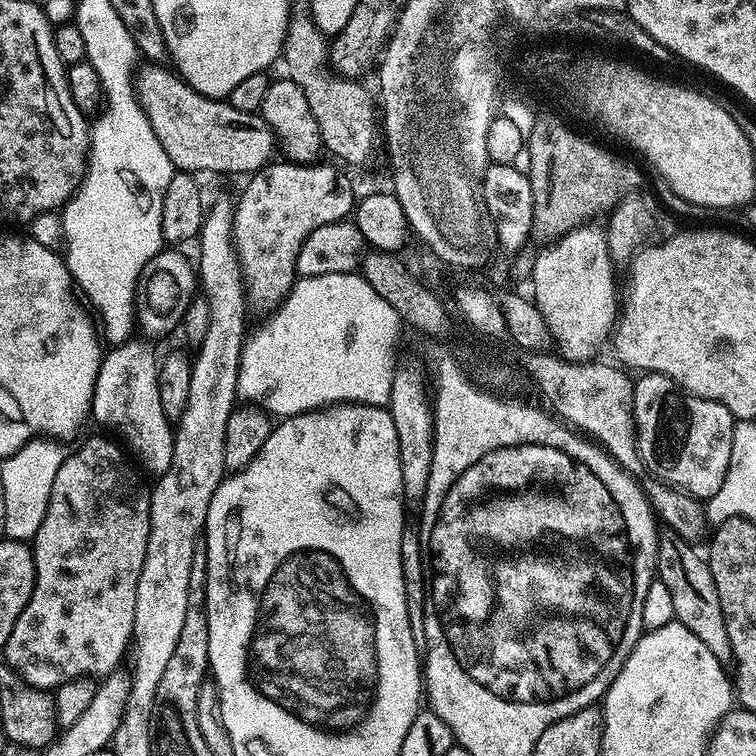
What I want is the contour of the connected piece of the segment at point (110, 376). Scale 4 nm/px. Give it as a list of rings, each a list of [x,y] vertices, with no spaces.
[[[117,343],[103,353],[90,416],[123,441],[127,451],[140,459],[139,467],[145,473],[159,474],[167,470],[174,458],[174,428],[162,410],[162,398],[158,398],[158,352],[148,344],[132,343]]]

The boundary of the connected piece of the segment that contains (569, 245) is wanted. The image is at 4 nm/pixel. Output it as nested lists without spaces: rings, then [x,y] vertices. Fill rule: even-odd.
[[[598,226],[573,228],[565,236],[559,237],[546,252],[541,251],[534,262],[533,284],[534,303],[548,327],[551,343],[556,343],[555,351],[571,362],[588,362],[604,344],[604,339],[613,335],[618,324],[616,312],[616,276],[610,250],[607,249],[605,229]]]

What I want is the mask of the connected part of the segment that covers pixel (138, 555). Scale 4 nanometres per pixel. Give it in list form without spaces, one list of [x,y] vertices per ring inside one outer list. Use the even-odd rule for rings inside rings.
[[[92,436],[73,456],[72,454],[65,455],[54,477],[45,517],[42,518],[42,524],[38,526],[36,535],[30,540],[32,556],[36,560],[36,585],[30,594],[30,602],[24,607],[22,614],[18,614],[18,622],[14,622],[14,630],[10,630],[10,638],[2,646],[2,652],[8,659],[5,660],[7,667],[15,670],[25,682],[34,688],[55,690],[59,684],[75,676],[88,675],[93,678],[103,678],[109,672],[117,671],[121,665],[119,662],[124,650],[127,646],[129,649],[133,643],[134,602],[138,590],[138,574],[142,574],[142,562],[146,562],[146,542],[150,538],[150,502],[152,498],[149,485],[146,486],[140,481],[141,473],[135,467],[132,469],[128,465],[129,457],[126,455],[125,449],[115,439],[107,439],[103,440],[100,436]]]

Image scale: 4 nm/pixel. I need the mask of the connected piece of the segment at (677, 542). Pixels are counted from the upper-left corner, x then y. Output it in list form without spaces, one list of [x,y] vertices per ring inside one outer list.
[[[661,527],[656,537],[656,576],[666,585],[666,590],[670,590],[675,623],[686,626],[686,630],[696,635],[710,649],[710,654],[718,658],[720,664],[728,666],[733,663],[732,647],[730,634],[726,634],[722,606],[718,602],[718,590],[714,586],[707,559],[701,553],[699,556],[695,550],[697,549],[683,540],[674,529]]]

